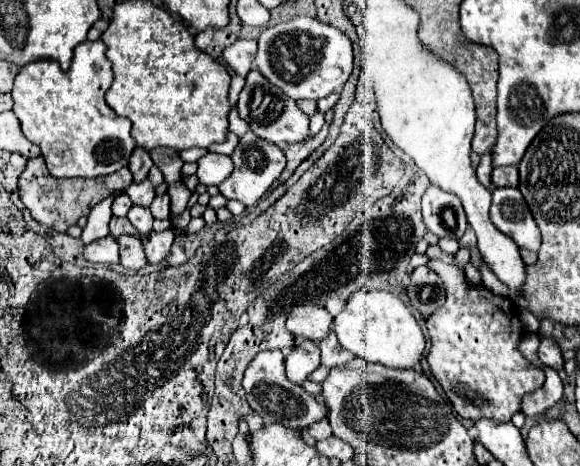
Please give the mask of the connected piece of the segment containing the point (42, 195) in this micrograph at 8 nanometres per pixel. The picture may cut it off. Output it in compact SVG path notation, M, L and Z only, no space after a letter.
M43 157L29 159L25 171L19 177L19 193L25 203L25 207L31 211L31 215L55 231L67 231L71 225L77 223L79 217L89 215L89 211L99 203L103 197L109 197L117 193L119 189L127 189L133 183L133 175L129 167L119 169L119 173L113 173L111 177L93 177L93 179L55 179L51 173L47 173L47 165Z

